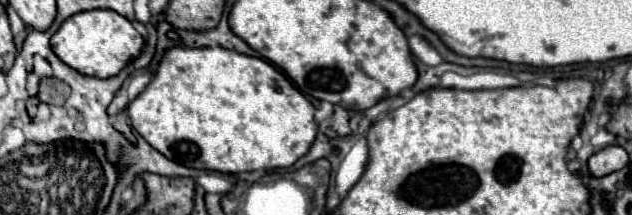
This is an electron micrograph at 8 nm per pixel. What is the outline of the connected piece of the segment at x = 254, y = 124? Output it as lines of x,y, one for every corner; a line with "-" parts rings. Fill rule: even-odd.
171,47
165,51
163,59
159,61
159,67
155,71
155,77
151,79
151,83
145,87
143,93
139,93
131,103
129,103
129,119
133,129
159,153
163,153
167,159
177,161
185,167
193,167
193,169
205,169
205,171
219,171
219,173
243,173
243,171
257,171
257,169
279,169
279,167
291,167
299,157
303,157
311,143
315,141
317,135
317,123
313,119
313,105
289,83
289,79
275,69
269,61
261,59
261,57
249,57
249,55
241,55
237,51
229,51
229,49
221,49
221,47

